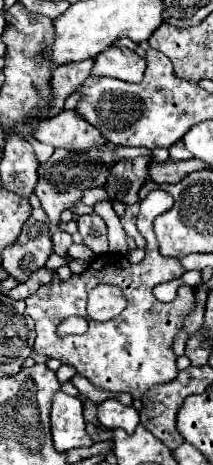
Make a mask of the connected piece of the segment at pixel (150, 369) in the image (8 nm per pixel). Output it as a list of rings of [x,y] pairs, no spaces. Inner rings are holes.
[[[152,190],[142,202],[140,202],[140,212],[136,218],[138,230],[140,234],[146,238],[148,246],[146,246],[146,258],[140,264],[130,264],[124,256],[118,254],[108,254],[108,260],[94,260],[90,262],[90,266],[82,272],[82,274],[74,274],[68,280],[60,280],[58,276],[52,278],[50,284],[40,286],[36,294],[32,294],[26,300],[26,312],[30,314],[30,318],[36,324],[36,344],[34,350],[38,354],[46,354],[48,358],[58,358],[62,364],[70,364],[78,370],[78,374],[82,374],[84,378],[88,378],[98,390],[106,390],[112,394],[132,394],[132,398],[142,398],[144,392],[148,392],[148,388],[158,386],[158,384],[168,384],[178,376],[178,366],[176,366],[176,354],[172,350],[174,338],[176,334],[182,330],[184,320],[190,316],[192,308],[194,308],[194,290],[190,286],[180,286],[178,288],[178,296],[172,302],[162,304],[160,300],[154,298],[152,288],[156,284],[160,284],[160,274],[184,274],[184,268],[180,266],[180,262],[176,258],[166,258],[158,252],[158,242],[152,230],[152,222],[156,216],[164,214],[168,208],[172,208],[174,200],[168,192],[164,190]],[[96,284],[114,284],[118,288],[122,288],[128,304],[124,308],[124,312],[120,316],[116,316],[114,320],[108,322],[94,322],[90,320],[90,316],[86,314],[86,304],[88,304],[88,292],[96,286]],[[68,316],[82,316],[88,320],[88,332],[84,332],[82,336],[64,336],[60,338],[56,334],[58,326],[62,320],[66,320]]]

